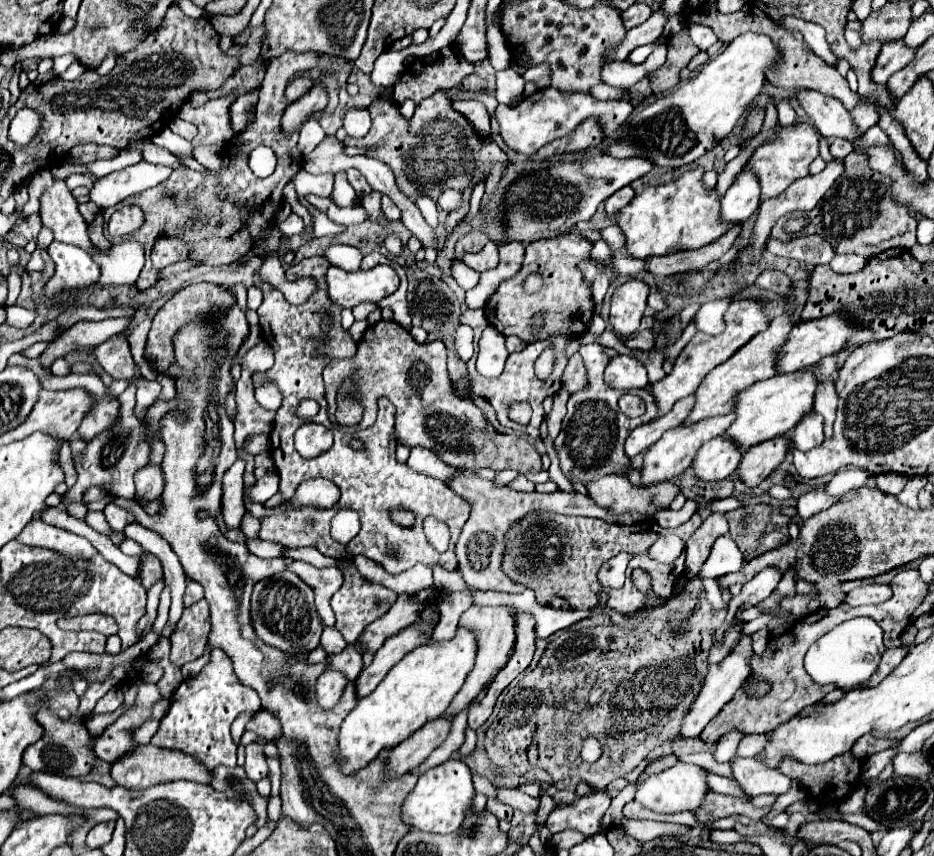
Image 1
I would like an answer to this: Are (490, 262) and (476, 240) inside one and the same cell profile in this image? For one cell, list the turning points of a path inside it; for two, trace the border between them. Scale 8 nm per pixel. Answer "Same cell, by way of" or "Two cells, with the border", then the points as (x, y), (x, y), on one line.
Two cells, with the border (462, 262), (463, 256), (465, 254), (474, 254), (481, 252), (487, 246), (487, 243), (490, 242)

